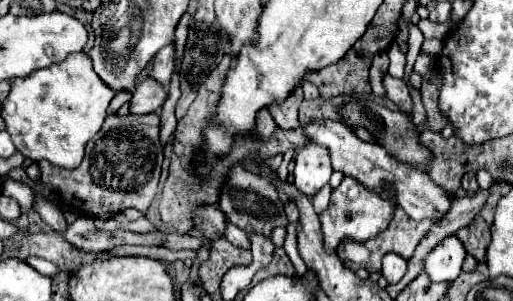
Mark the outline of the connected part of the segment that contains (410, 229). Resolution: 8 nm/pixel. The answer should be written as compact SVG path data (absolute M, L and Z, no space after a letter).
M400 207L394 209L390 225L384 231L380 231L376 237L368 239L368 243L364 243L370 251L370 257L368 261L362 263L362 267L368 269L370 273L380 271L380 261L388 251L394 251L404 259L410 259L412 251L416 249L416 243L420 243L420 239L428 233L430 225L432 221L428 219L416 223L404 211L400 211Z

